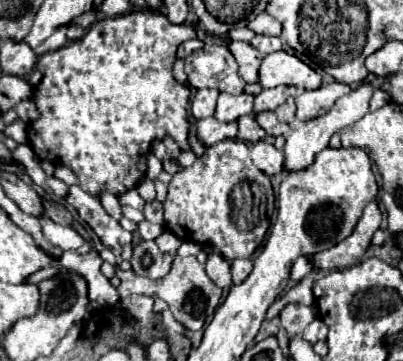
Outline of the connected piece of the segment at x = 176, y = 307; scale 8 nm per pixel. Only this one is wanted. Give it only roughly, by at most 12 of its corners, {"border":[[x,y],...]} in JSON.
{"border":[[196,257],[150,279],[120,271],[118,293],[166,301],[188,331],[212,317],[220,289]]}

